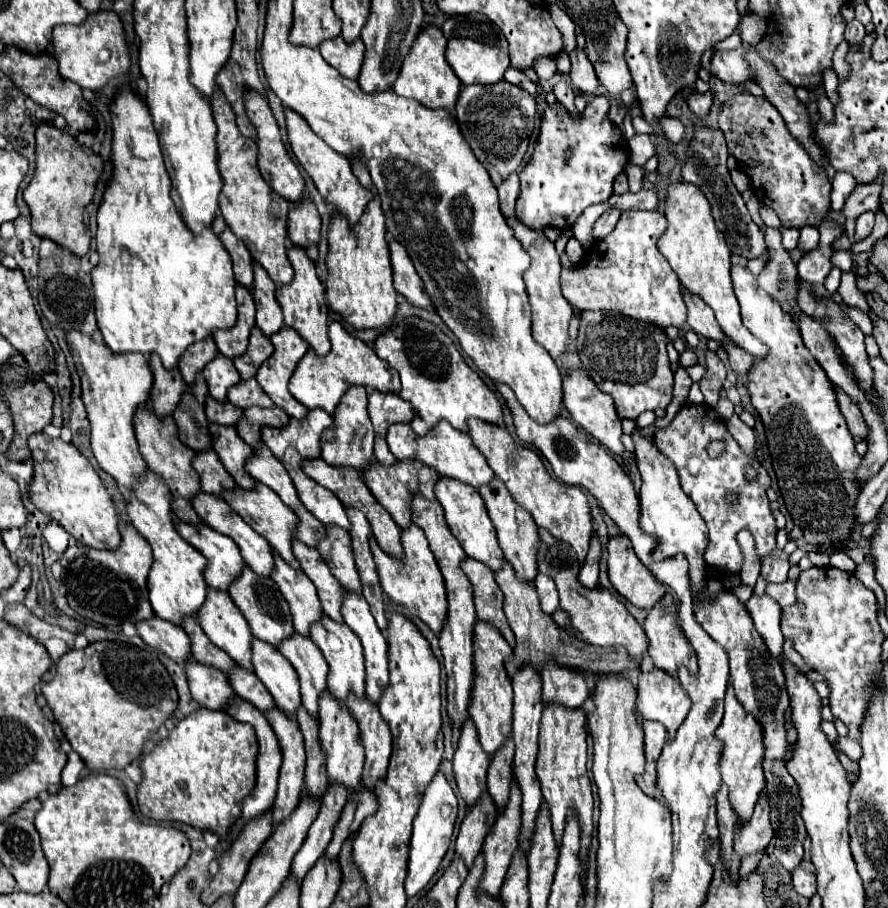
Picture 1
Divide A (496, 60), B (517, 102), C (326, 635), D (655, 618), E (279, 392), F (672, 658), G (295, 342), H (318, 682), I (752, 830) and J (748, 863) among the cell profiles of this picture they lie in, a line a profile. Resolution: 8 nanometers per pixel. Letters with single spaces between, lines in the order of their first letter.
A
B
C
D F
E G
H
I
J

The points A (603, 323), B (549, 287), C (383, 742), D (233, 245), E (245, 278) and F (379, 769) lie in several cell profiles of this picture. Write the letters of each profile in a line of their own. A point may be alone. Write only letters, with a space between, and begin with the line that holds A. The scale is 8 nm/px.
A
B
C F
D E

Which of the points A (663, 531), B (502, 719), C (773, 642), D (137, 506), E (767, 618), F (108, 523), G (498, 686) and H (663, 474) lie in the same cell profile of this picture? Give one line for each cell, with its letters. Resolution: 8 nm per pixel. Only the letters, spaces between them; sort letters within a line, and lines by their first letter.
A H
B G
C E
D
F

